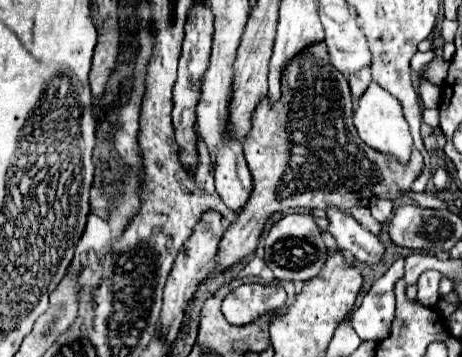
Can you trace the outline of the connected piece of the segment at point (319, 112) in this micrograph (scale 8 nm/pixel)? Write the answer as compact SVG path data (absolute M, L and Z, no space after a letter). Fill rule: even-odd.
M314 44L306 48L302 54L296 56L296 60L288 64L282 78L282 98L278 102L270 104L268 98L264 98L258 104L252 118L252 130L244 144L244 154L246 154L246 162L254 178L254 190L248 204L238 214L236 222L222 236L220 250L214 258L216 266L210 266L208 272L226 270L238 260L242 260L244 256L248 256L250 252L254 252L266 222L276 212L282 212L294 206L322 208L322 210L334 206L334 208L340 208L342 212L350 212L350 208L356 206L360 200L368 200L368 202L372 198L396 200L396 198L402 198L410 190L412 182L418 180L424 168L422 154L416 148L412 150L410 162L402 166L392 156L378 154L376 150L368 148L360 140L356 126L352 124L352 96L350 96L348 82L340 72L336 72L336 68L332 68L328 60L326 44Z

